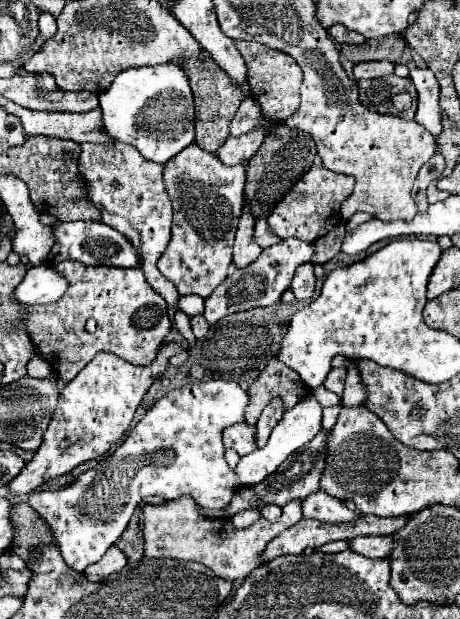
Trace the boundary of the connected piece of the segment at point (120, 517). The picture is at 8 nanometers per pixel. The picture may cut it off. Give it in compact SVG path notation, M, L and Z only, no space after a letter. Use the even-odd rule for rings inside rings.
M194 381L184 385L182 389L174 389L158 399L140 423L132 429L126 441L104 461L100 461L94 469L82 473L70 487L62 491L34 491L30 495L30 505L48 521L54 539L62 551L62 557L68 567L74 571L84 571L88 565L102 559L102 555L116 543L116 539L126 529L134 509L142 503L144 497L160 495L164 499L178 499L182 495L194 497L194 501L202 509L224 509L234 491L242 487L252 487L262 483L268 475L272 475L278 465L296 449L306 445L314 435L322 429L322 407L320 403L308 395L294 409L286 411L282 419L273 429L269 442L263 448L258 448L238 461L236 469L230 469L224 459L222 431L234 423L242 421L246 409L246 391L234 381Z

